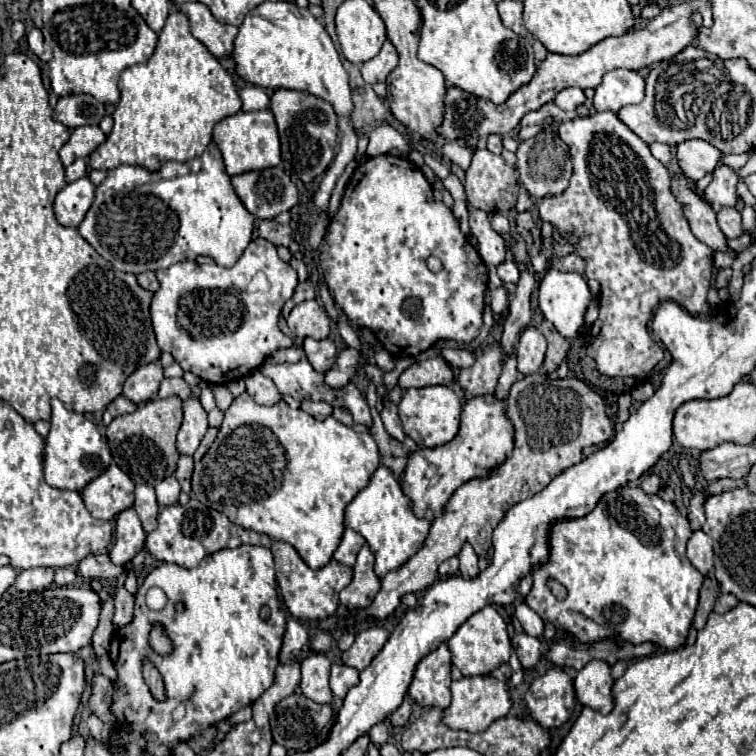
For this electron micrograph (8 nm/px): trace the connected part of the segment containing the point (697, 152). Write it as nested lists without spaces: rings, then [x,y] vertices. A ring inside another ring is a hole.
[[[686,140],[678,144],[678,164],[684,176],[690,180],[700,180],[704,174],[712,172],[720,162],[722,152],[708,144],[706,140]]]

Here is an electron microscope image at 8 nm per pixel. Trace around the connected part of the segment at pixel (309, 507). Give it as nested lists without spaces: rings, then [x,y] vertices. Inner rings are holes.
[[[244,392],[234,398],[232,406],[224,412],[218,438],[204,458],[196,462],[192,492],[202,504],[226,514],[236,524],[268,534],[272,540],[292,544],[302,560],[312,570],[318,570],[332,560],[332,554],[340,544],[346,504],[350,504],[350,500],[354,500],[354,496],[368,484],[370,474],[378,466],[380,452],[368,432],[358,434],[332,416],[318,422],[304,410],[290,408],[284,400],[274,406],[260,406],[248,392]]]

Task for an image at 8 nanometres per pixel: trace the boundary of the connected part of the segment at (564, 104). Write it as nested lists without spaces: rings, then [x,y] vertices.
[[[572,86],[558,92],[558,96],[554,98],[554,104],[562,110],[576,110],[580,104],[584,104],[584,100],[586,100],[584,92],[578,86]]]

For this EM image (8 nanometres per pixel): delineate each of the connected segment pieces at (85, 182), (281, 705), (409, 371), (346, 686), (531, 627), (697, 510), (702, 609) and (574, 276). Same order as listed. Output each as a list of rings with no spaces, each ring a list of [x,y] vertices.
[[[88,176],[66,184],[54,200],[56,220],[62,226],[78,228],[78,224],[84,220],[90,204],[94,202],[94,190],[96,190],[96,186],[88,180]]]
[[[292,694],[288,698],[284,698],[282,702],[278,702],[270,724],[272,724],[272,736],[276,744],[282,744],[284,748],[292,750],[292,752],[300,752],[300,750],[310,750],[316,748],[318,744],[322,744],[332,728],[332,708],[328,704],[316,704],[312,700],[308,700],[304,694],[298,696]]]
[[[438,354],[434,358],[426,358],[422,362],[412,364],[406,368],[400,376],[398,386],[402,390],[406,388],[424,388],[424,386],[434,386],[434,384],[450,384],[454,380],[452,366]]]
[[[342,662],[332,664],[332,674],[330,674],[330,688],[336,698],[344,698],[346,692],[356,686],[360,680],[360,674],[356,668],[350,668]]]
[[[520,602],[520,604],[516,606],[514,616],[518,618],[518,622],[520,622],[520,626],[522,626],[522,630],[524,630],[526,634],[536,636],[536,638],[540,638],[540,636],[544,634],[544,620],[542,620],[526,602]]]
[[[696,490],[688,506],[688,520],[690,520],[692,530],[700,530],[704,524],[704,502],[706,502],[706,492]]]
[[[706,576],[704,580],[704,586],[700,590],[700,602],[698,602],[698,610],[696,610],[696,618],[694,618],[694,628],[696,630],[702,630],[712,608],[714,608],[714,602],[716,602],[716,596],[718,596],[720,588],[718,588],[718,582],[712,578],[712,576]]]
[[[546,270],[544,278],[540,282],[540,288],[538,288],[538,304],[540,304],[540,310],[546,316],[546,320],[550,320],[564,338],[572,338],[572,336],[576,336],[578,328],[582,326],[584,312],[586,312],[586,308],[590,304],[588,282],[578,272]]]

